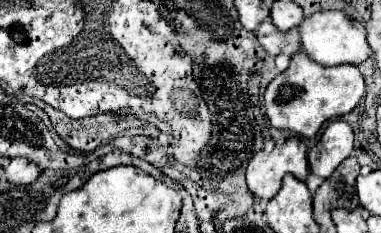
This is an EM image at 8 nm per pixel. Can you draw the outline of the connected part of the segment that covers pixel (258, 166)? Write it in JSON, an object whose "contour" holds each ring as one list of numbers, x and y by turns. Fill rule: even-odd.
{"contour":[[288,139,270,153,258,151,248,163,246,185,256,199,270,201,278,193,286,173,292,173,300,181,308,177,306,145,300,139]]}

